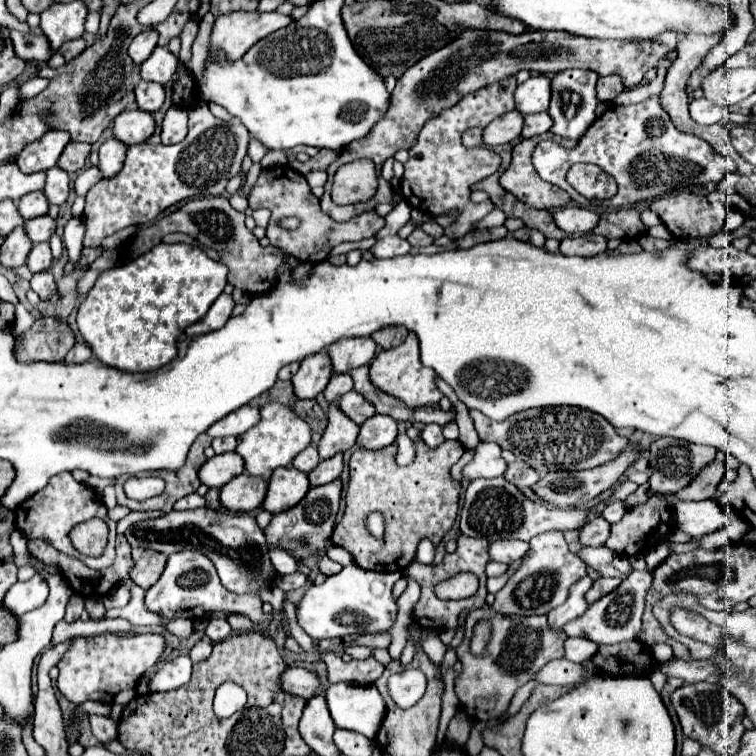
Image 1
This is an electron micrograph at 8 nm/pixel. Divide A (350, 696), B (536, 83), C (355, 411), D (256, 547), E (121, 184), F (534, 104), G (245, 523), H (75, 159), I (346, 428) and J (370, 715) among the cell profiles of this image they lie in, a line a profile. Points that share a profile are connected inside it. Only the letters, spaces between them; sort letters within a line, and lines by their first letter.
A J
B F
C
D G
E
H
I

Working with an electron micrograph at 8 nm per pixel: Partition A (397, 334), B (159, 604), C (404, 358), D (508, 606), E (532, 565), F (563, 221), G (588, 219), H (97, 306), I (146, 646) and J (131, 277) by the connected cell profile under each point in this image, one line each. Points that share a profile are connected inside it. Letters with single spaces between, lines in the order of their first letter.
A
B
C
D E
F G
H J
I

